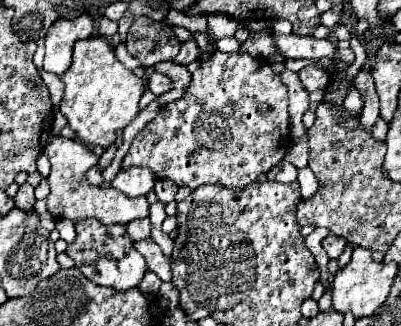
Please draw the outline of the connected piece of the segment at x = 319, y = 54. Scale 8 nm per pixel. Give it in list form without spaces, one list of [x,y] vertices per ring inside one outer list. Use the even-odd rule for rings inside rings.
[[[273,34],[275,46],[283,52],[285,58],[307,58],[307,60],[317,60],[317,58],[335,58],[337,48],[331,40],[319,40],[313,36],[275,36]]]

